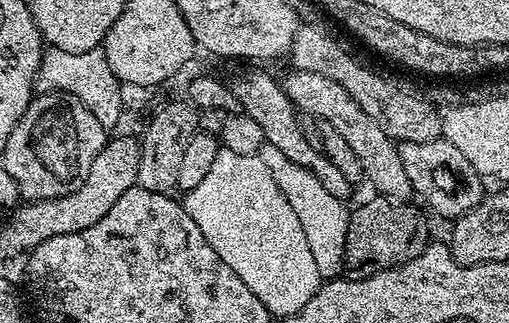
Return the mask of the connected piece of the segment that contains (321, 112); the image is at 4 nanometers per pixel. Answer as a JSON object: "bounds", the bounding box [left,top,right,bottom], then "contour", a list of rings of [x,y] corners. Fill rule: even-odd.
{"bounds":[282,70,414,201],"contour":[[[289,70],[289,75],[282,79],[284,92],[297,109],[297,112],[312,115],[333,127],[352,150],[355,162],[364,170],[364,179],[377,187],[383,198],[393,201],[408,201],[414,192],[410,181],[406,177],[406,169],[402,169],[402,157],[396,152],[397,144],[361,109],[350,93],[342,89],[337,81],[324,77],[321,73]]]}

